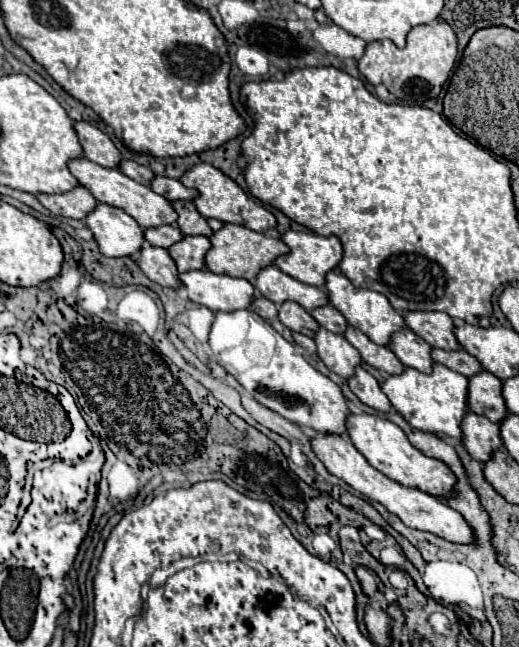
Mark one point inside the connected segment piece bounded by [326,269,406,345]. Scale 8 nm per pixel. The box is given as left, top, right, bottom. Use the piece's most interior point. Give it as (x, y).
(371, 312)

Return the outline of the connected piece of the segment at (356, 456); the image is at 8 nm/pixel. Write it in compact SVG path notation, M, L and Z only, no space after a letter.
M316 433L316 435L312 435L312 449L332 475L344 479L350 487L354 487L356 491L366 495L370 501L382 503L390 513L398 515L404 525L408 525L412 529L430 531L430 533L438 535L446 541L452 541L452 543L474 541L474 531L470 529L470 525L466 525L466 519L458 511L450 509L446 503L442 503L440 499L436 499L420 489L410 489L410 487L404 487L404 485L388 479L384 473L374 469L366 461L366 457L362 457L362 453L358 453L358 449L352 445L352 441L348 437Z

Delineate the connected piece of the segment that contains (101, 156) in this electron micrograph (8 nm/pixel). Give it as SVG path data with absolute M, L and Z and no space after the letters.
M86 121L76 123L76 133L80 137L84 157L88 157L90 161L94 161L102 167L108 167L108 169L118 169L120 167L122 155L106 133L102 133L98 127L94 127Z

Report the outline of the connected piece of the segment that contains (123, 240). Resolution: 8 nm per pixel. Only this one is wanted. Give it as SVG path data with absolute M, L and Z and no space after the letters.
M98 203L96 209L84 219L92 229L94 239L106 257L128 257L138 253L144 245L144 229L126 211Z

